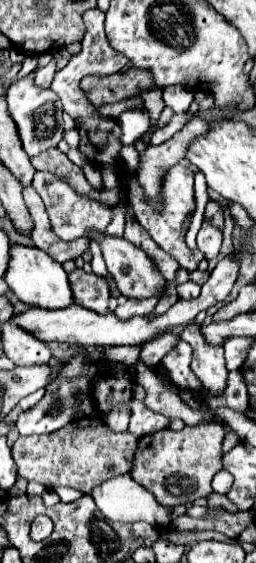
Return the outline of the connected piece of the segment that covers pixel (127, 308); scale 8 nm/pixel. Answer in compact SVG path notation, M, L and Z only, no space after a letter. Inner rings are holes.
M120 294L120 296L118 296L118 308L114 310L114 314L116 314L118 318L144 316L144 314L150 314L156 304L158 304L158 296L134 300L134 298L128 298L128 296L122 296L122 294Z

